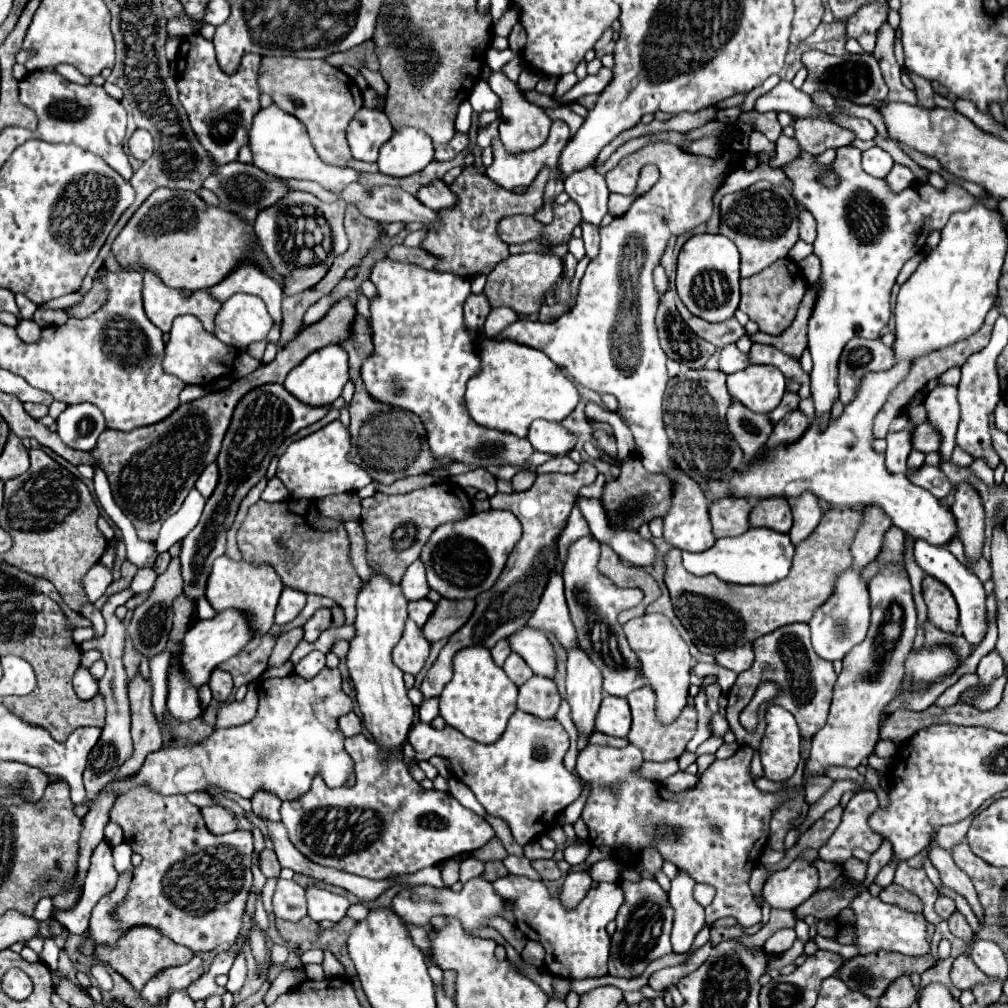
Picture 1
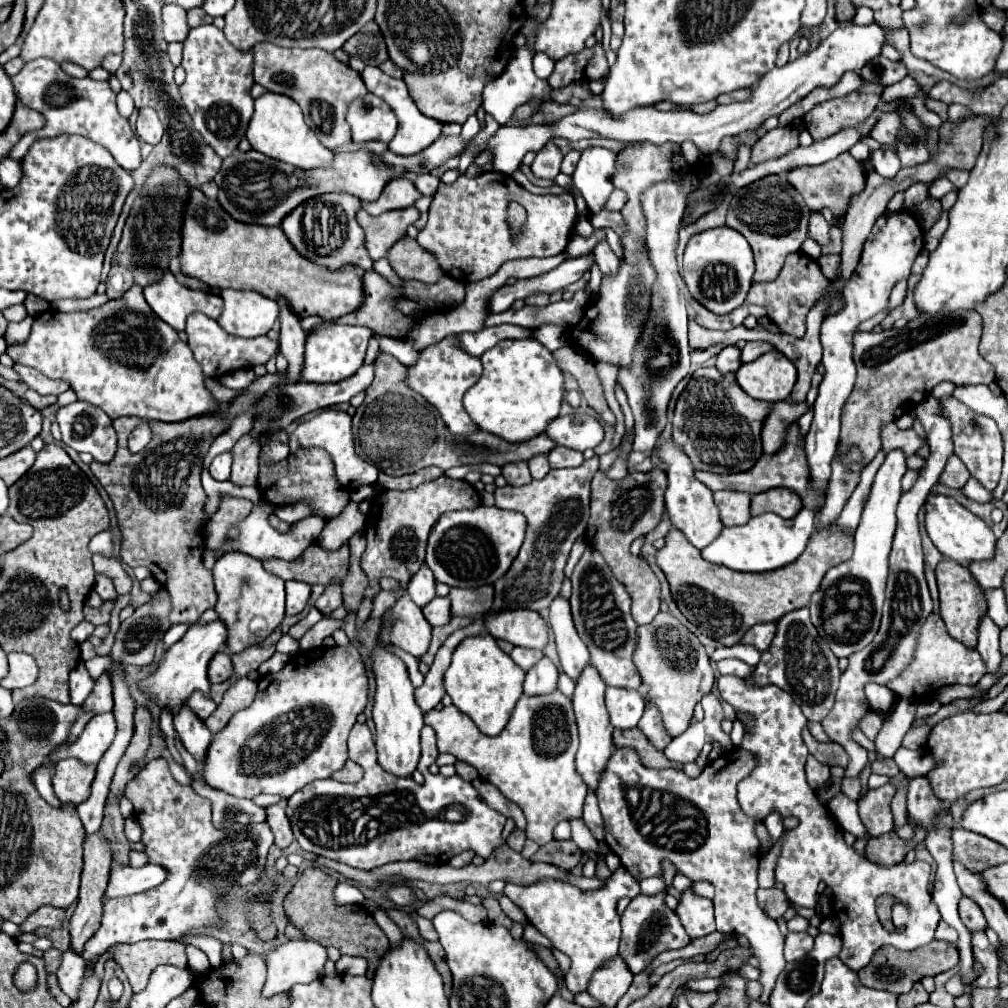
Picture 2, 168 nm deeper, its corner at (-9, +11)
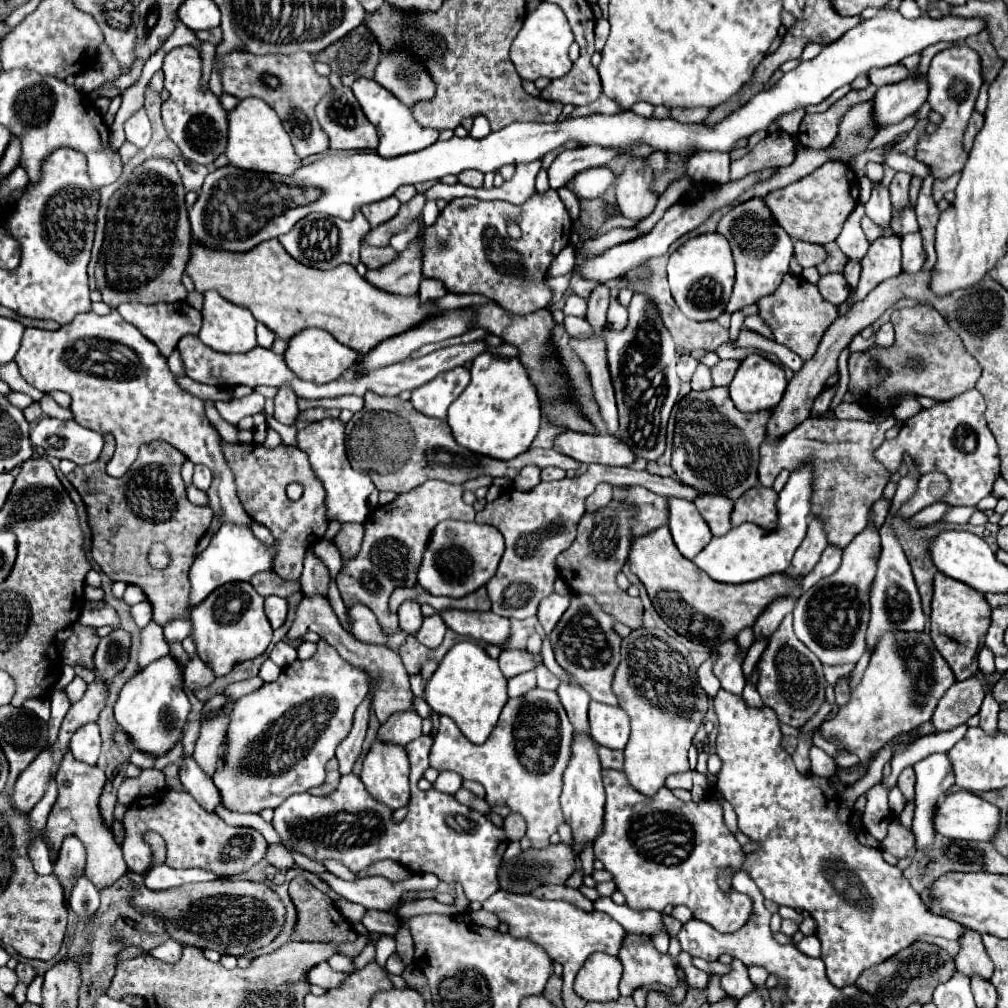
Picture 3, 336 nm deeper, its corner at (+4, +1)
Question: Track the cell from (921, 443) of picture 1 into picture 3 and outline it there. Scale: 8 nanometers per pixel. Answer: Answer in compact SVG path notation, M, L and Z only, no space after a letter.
M827 417L807 419L795 427L795 431L779 439L779 443L763 443L759 481L761 485L771 488L779 471L795 471L799 463L811 463L815 469L811 485L811 513L823 521L829 545L845 549L853 537L867 527L869 509L881 497L889 481L889 473L873 459L873 451L879 443L883 443L887 429L889 419L883 423L835 421Z

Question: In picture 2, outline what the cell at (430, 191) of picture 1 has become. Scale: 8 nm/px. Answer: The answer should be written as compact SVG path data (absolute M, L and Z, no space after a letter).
M426 173L426 175L418 175L418 177L414 179L414 185L416 185L416 189L418 189L422 195L434 195L436 189L438 189L438 185L440 185L440 179L438 179L436 175Z

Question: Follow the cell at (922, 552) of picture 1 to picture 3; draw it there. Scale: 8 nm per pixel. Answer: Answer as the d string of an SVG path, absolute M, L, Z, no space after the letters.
M993 689L987 691L985 701L983 701L983 705L981 705L981 711L979 711L979 717L981 717L979 727L981 727L987 735L995 735L995 731L997 731L997 713L999 713L999 703L991 697L991 691L993 691Z

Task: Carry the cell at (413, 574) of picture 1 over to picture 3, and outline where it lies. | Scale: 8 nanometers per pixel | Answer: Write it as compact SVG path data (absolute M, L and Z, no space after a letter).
M405 601L399 607L399 629L405 631L407 635L415 635L423 623L421 607L415 601Z

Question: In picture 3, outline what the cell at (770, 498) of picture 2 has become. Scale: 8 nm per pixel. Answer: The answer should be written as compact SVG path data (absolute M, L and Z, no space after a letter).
M755 485L751 491L745 491L743 497L737 499L731 523L755 523L763 529L775 529L777 527L777 493L773 489L767 489L763 485Z

